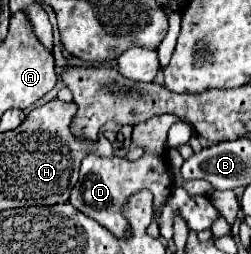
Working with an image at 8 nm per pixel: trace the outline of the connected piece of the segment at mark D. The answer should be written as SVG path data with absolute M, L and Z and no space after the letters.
M166 114L166 116L154 116L146 122L136 124L134 132L132 132L132 142L144 146L146 154L142 158L134 160L134 162L128 162L126 158L120 158L120 156L104 158L104 156L88 154L82 160L80 178L78 178L76 186L72 188L72 194L70 194L68 202L76 210L80 210L82 214L94 218L98 224L108 228L118 238L124 238L124 232L130 228L130 224L126 222L126 218L122 214L124 200L130 194L134 194L142 188L148 188L154 196L154 204L162 204L166 200L166 196L170 194L172 186L174 186L172 178L168 178L168 174L166 174L166 148L164 148L166 134L168 134L168 130L174 122L178 122L178 118Z

